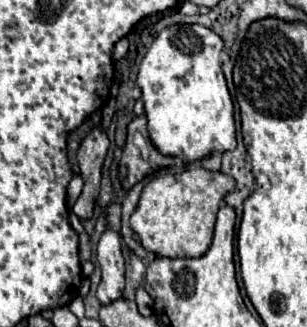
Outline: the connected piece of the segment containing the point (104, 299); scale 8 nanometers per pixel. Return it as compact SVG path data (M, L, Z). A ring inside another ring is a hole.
M110 228L102 234L98 242L98 264L102 268L102 280L96 290L100 304L112 304L122 298L124 292L124 258L120 252L120 236Z

